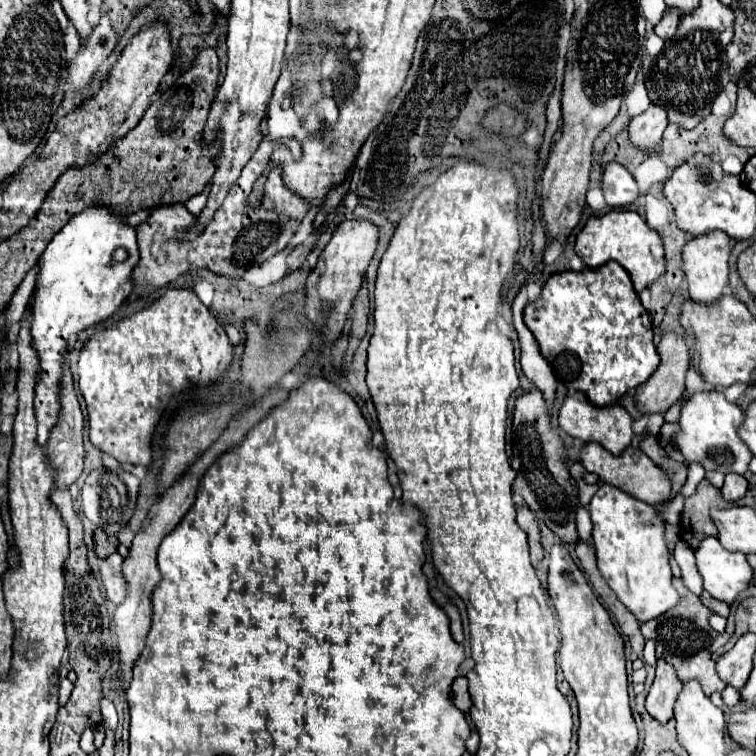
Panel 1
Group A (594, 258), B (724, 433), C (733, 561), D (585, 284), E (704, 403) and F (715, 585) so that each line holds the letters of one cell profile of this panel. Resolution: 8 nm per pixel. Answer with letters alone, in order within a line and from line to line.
A
B E
C F
D

